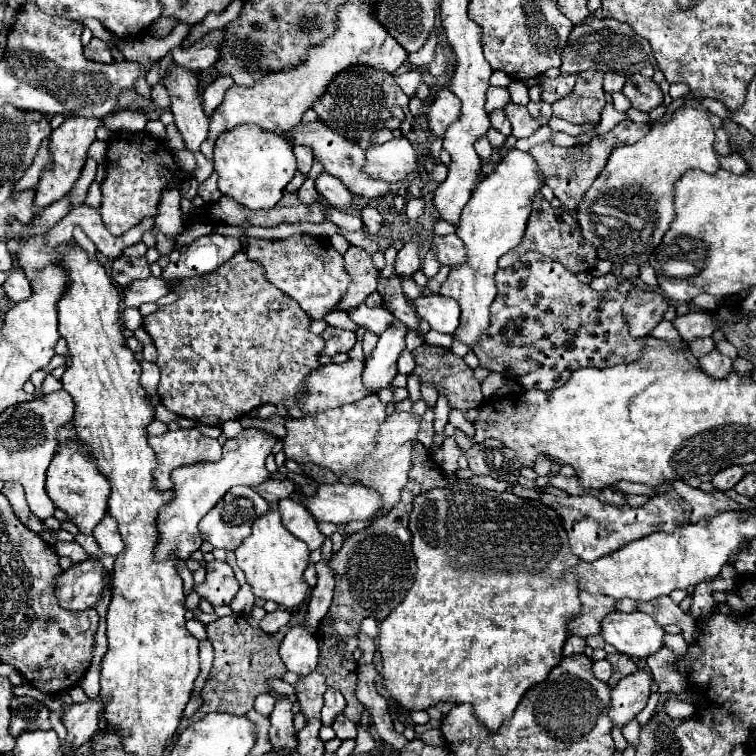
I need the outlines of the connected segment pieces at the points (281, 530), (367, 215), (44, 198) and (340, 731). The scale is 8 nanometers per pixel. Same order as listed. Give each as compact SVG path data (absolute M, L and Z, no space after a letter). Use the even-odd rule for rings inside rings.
M268 510L266 514L254 520L252 534L236 550L236 560L242 572L246 574L246 582L252 586L254 596L262 600L272 600L282 608L292 608L298 606L310 590L308 582L304 580L304 570L310 562L308 554L308 546L286 530L280 512Z
M374 206L362 208L360 216L362 216L362 222L364 222L368 234L376 234L376 232L380 230L380 226L382 226L382 216L380 216L378 210L374 210Z
M70 116L66 118L56 130L50 134L50 148L52 148L52 172L44 174L44 180L40 180L36 190L36 206L44 208L62 196L66 196L74 182L78 180L84 162L88 158L88 148L96 140L96 128L102 126L102 118L86 118L86 116Z
M338 714L338 716L336 716L336 720L334 720L332 728L334 728L334 732L336 732L336 736L338 736L340 740L356 738L356 724L354 724L354 722L350 722L344 714Z

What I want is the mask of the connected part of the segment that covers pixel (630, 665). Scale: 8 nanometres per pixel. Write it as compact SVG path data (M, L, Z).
M620 652L608 654L606 658L608 658L608 662L614 666L614 674L612 674L612 678L610 678L610 682L608 682L608 686L614 686L620 678L624 678L624 676L628 676L628 674L632 674L632 672L636 670L636 662L634 662L632 658L628 658L628 656L624 656L624 654L620 654Z

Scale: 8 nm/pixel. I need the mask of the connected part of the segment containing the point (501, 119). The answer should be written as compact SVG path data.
M498 108L494 112L490 112L490 122L496 130L500 130L504 136L510 136L510 122L506 120L506 114L504 114L504 108Z

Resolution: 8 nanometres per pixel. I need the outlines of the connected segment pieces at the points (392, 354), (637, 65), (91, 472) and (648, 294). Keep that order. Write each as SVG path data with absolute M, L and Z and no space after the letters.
M394 318L392 326L380 336L374 352L366 358L362 376L366 388L370 388L374 394L380 388L390 386L392 378L396 376L396 360L400 352L406 348L406 334L408 334L406 324Z
M588 16L584 24L572 28L568 38L568 48L564 48L564 60L560 66L562 74L578 74L582 70L598 70L598 72L616 72L622 76L634 76L646 66L656 66L650 44L640 38L628 24L610 18L594 18Z
M72 438L58 450L58 454L54 456L48 468L46 492L54 500L54 504L60 510L64 510L74 524L78 524L80 532L92 534L92 530L106 514L106 506L110 498L110 480L106 480L106 476L100 474L98 462L92 456L88 444L78 438Z
M640 286L632 288L624 302L624 316L628 318L630 334L636 338L648 336L662 320L666 306L666 298L660 292Z

